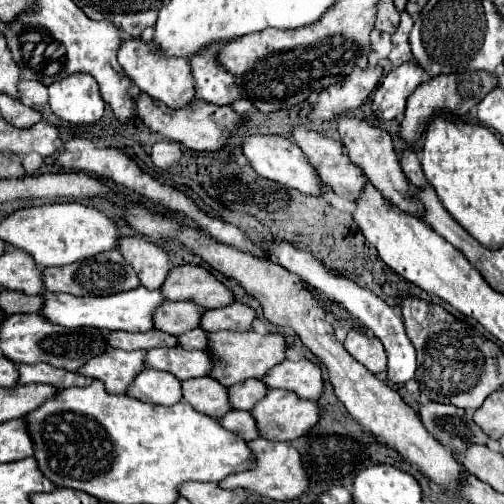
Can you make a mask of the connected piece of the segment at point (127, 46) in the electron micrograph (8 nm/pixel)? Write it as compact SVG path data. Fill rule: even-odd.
M124 40L118 52L118 62L122 70L126 72L126 76L140 88L140 92L148 94L154 100L164 102L168 108L184 108L196 98L190 64L182 60L174 60L174 58L166 62L166 58L158 58L158 54L150 54L150 42Z

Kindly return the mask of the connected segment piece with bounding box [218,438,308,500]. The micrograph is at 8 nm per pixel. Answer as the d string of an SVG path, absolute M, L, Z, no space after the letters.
M256 438L246 444L252 450L256 466L252 470L244 470L244 472L236 472L236 474L226 476L224 480L218 482L220 488L222 486L226 490L244 488L244 490L256 492L260 496L266 496L270 500L294 500L308 490L306 470L302 470L302 460L298 458L298 450L294 450L288 442L270 442L264 438Z

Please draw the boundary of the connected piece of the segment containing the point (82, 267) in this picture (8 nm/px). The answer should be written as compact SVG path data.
M118 250L100 252L92 258L78 260L68 266L44 268L42 282L44 282L44 288L50 292L66 292L74 296L108 296L108 294L134 290L140 284L138 276L134 274L134 270L130 270L130 266L126 266L126 260L122 258L122 254L118 254Z

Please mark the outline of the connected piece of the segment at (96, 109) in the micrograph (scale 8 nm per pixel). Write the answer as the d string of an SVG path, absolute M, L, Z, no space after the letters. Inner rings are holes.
M72 74L48 86L52 112L70 124L94 124L104 114L98 84L88 74Z

